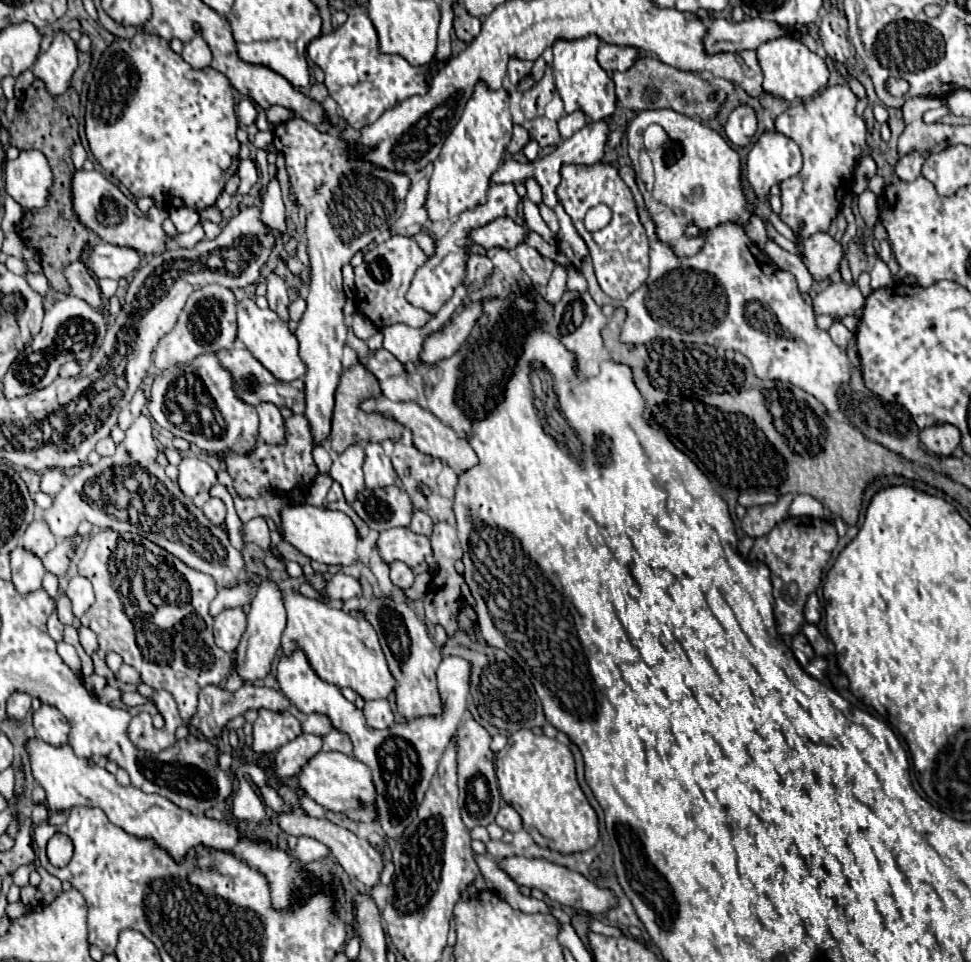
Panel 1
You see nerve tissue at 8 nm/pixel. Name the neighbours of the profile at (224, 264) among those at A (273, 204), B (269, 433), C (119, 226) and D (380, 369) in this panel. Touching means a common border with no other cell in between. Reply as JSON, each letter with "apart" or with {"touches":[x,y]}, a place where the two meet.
{"A":{"touches":[267,225]},"B":"apart","C":{"touches":[160,252]},"D":"apart"}

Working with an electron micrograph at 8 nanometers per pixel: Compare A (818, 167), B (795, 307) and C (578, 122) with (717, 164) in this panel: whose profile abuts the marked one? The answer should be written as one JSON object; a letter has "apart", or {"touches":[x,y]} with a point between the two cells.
{"A":"apart","B":{"touches":[685,232]},"C":"apart"}

